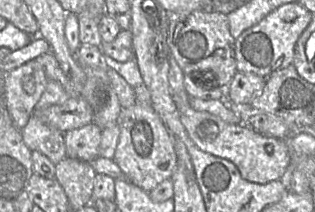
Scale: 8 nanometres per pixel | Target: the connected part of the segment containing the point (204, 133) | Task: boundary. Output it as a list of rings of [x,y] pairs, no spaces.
[[[170,50],[170,56],[169,56],[168,61],[169,61],[168,82],[169,82],[169,86],[170,86],[170,90],[171,90],[171,95],[173,97],[175,104],[176,104],[178,112],[180,114],[180,121],[181,121],[182,125],[184,126],[189,138],[196,145],[196,147],[203,152],[209,153],[213,156],[220,157],[220,158],[223,158],[223,159],[226,159],[228,161],[232,162],[238,168],[242,178],[249,181],[249,182],[257,183],[257,184],[265,184],[265,183],[268,183],[268,182],[271,182],[271,181],[274,181],[274,180],[280,180],[280,178],[285,173],[286,169],[291,165],[291,149],[290,149],[287,141],[285,139],[278,139],[278,138],[275,138],[275,137],[272,137],[272,136],[267,136],[267,135],[261,134],[257,131],[254,131],[253,129],[251,129],[247,125],[244,125],[244,124],[228,124],[228,123],[224,122],[221,118],[219,118],[219,117],[217,117],[213,114],[210,114],[208,112],[202,112],[202,111],[194,110],[190,106],[190,103],[189,103],[190,96],[188,95],[188,93],[186,92],[185,87],[184,87],[184,73],[180,69],[180,67],[178,66],[177,62],[173,58],[173,56],[171,55],[171,50]]]

